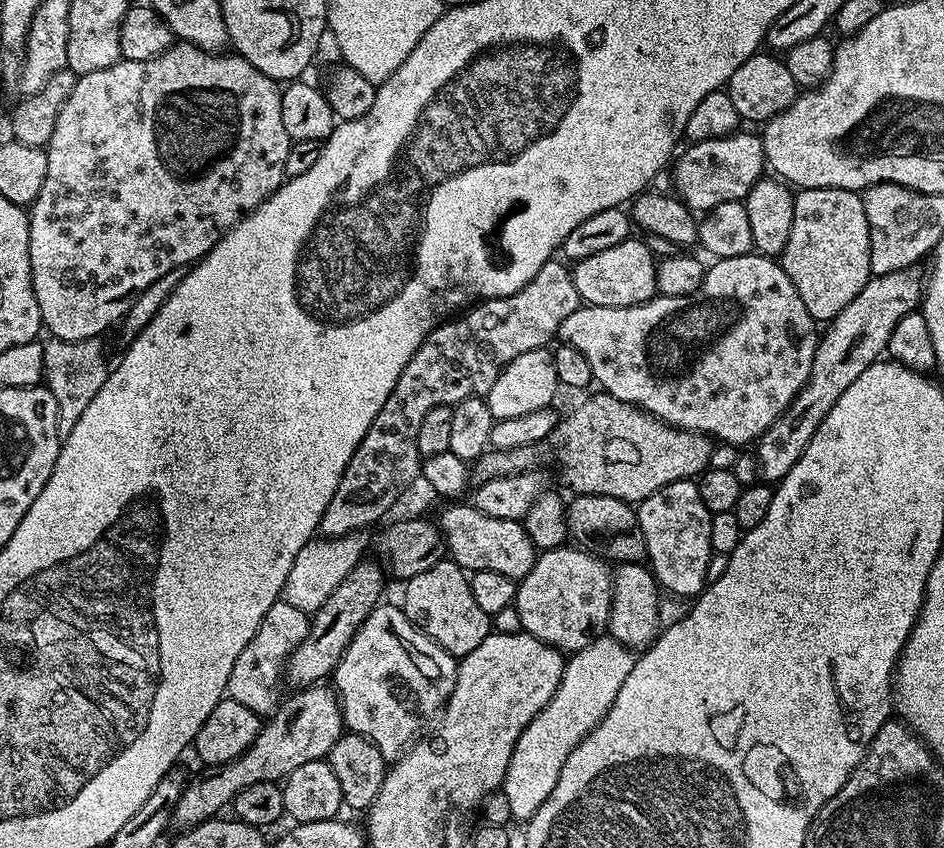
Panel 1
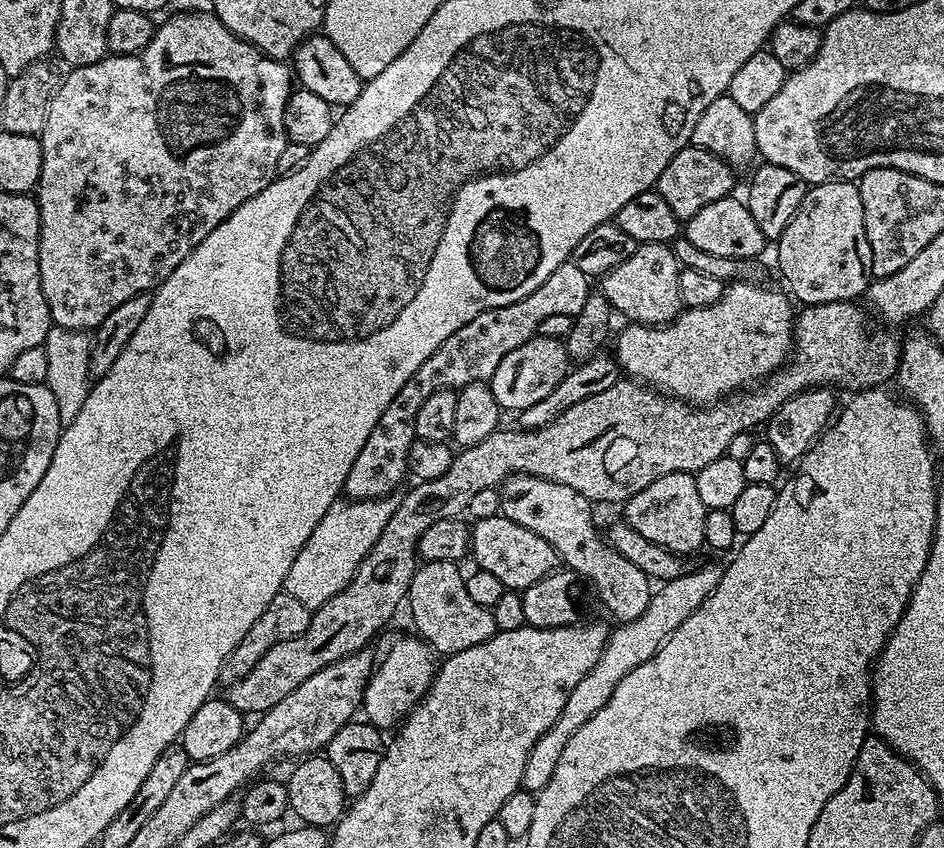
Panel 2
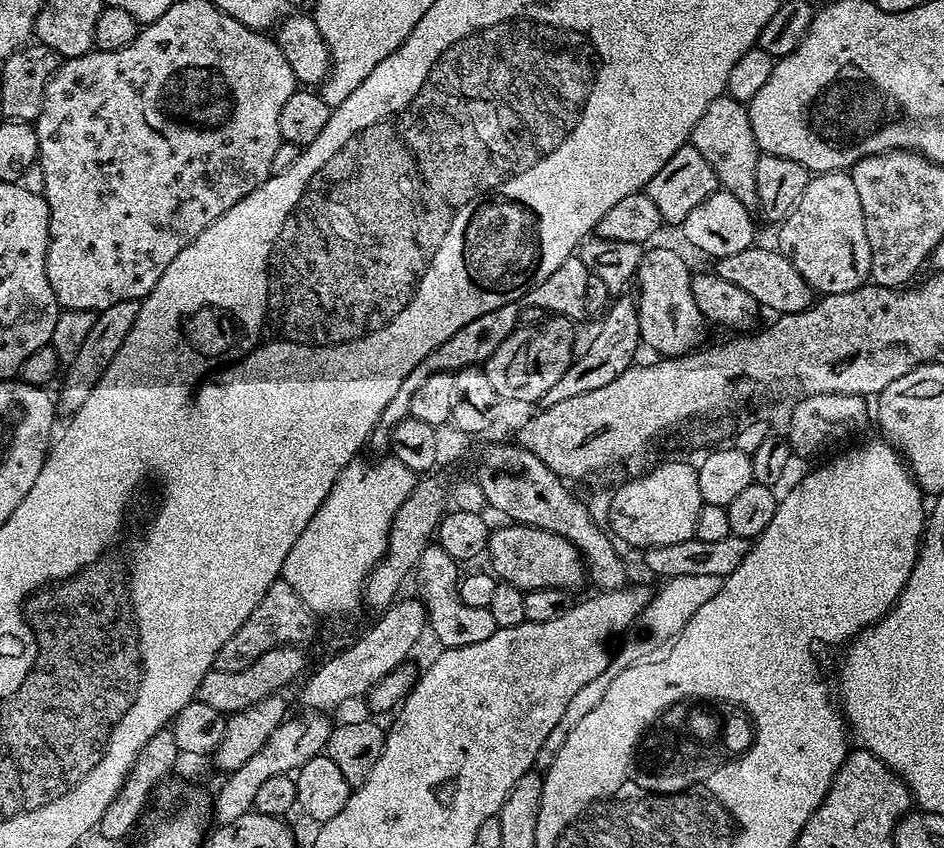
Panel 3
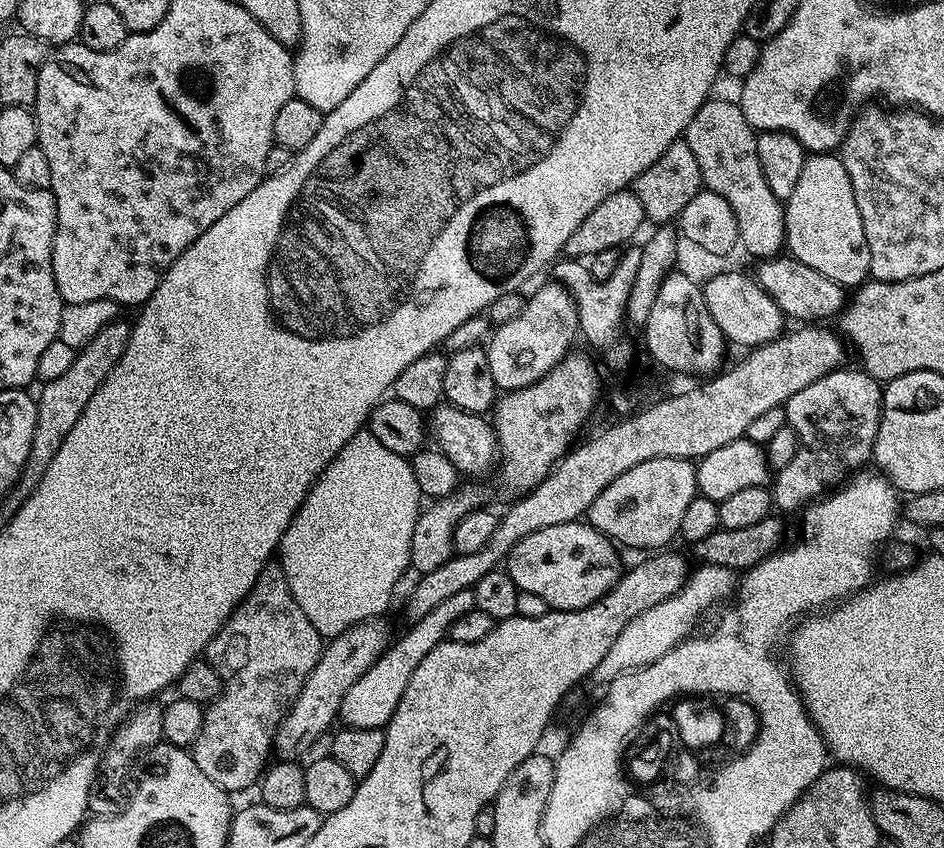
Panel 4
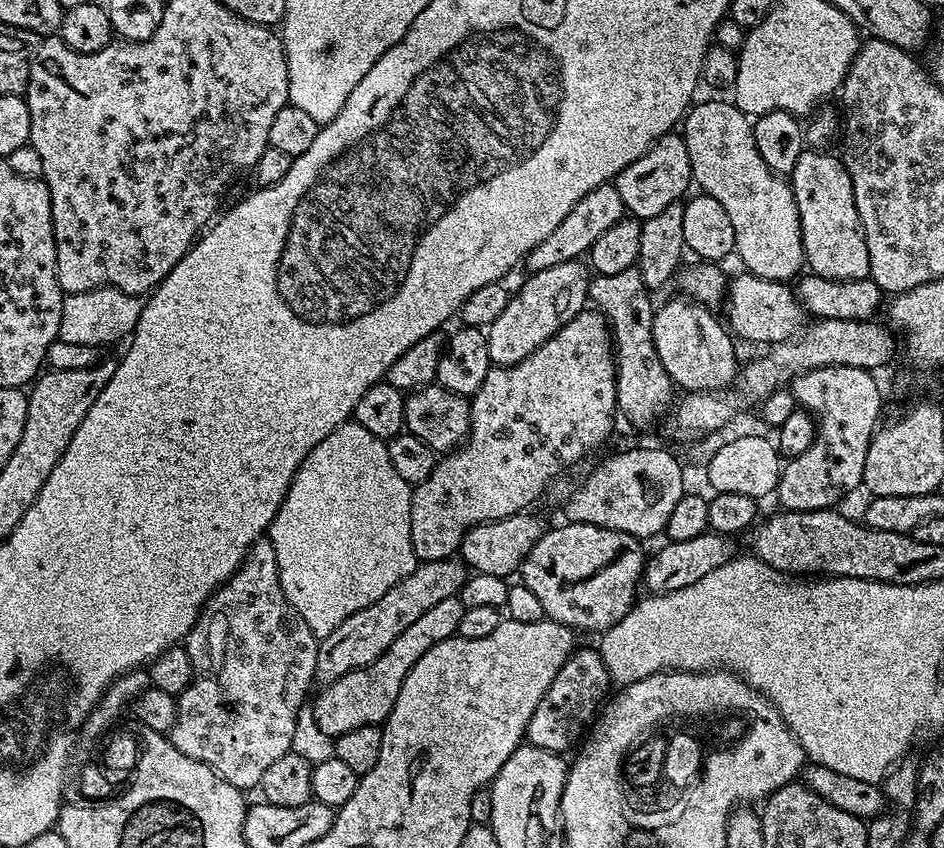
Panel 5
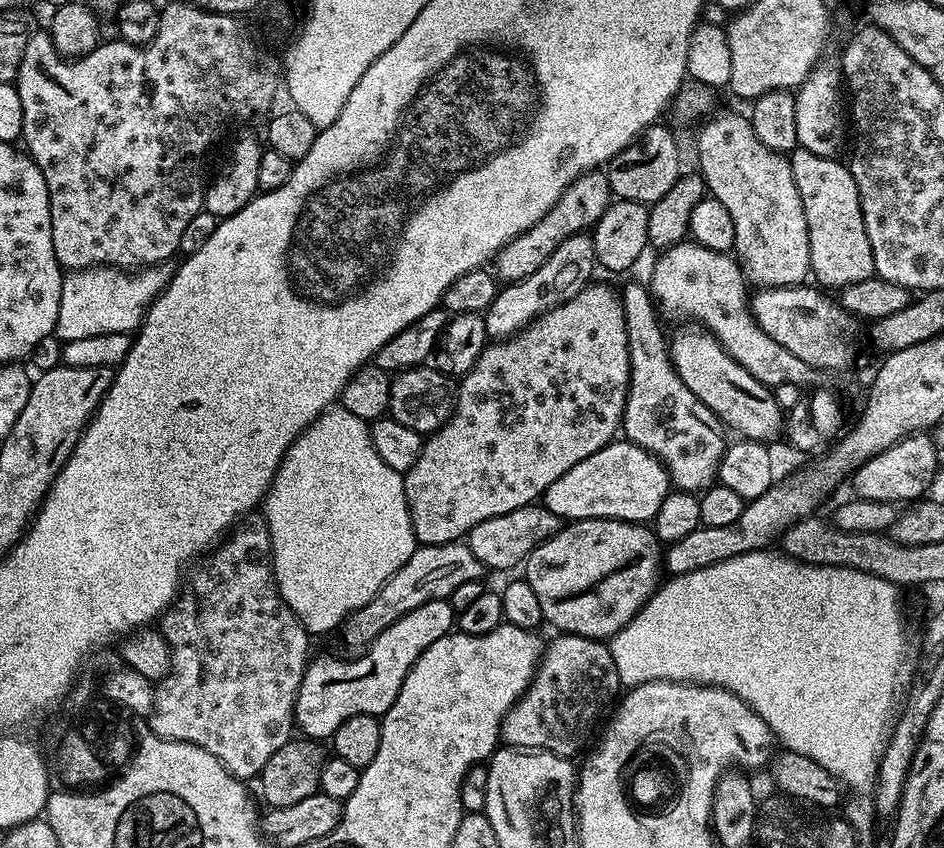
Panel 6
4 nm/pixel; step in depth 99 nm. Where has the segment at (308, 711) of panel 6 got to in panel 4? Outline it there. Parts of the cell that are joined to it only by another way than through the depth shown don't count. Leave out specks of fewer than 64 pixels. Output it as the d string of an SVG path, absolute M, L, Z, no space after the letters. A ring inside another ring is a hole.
M471 588L461 590L459 594L453 594L451 598L446 598L446 602L441 602L439 606L434 606L426 618L420 618L407 625L408 629L400 637L393 639L389 643L387 650L346 690L346 698L342 698L339 719L349 728L384 728L388 719L394 714L398 702L402 702L402 694L406 694L406 685L414 675L414 670L418 670L418 662L434 650L443 640L449 639L454 622L458 618L469 616L476 611L474 594Z

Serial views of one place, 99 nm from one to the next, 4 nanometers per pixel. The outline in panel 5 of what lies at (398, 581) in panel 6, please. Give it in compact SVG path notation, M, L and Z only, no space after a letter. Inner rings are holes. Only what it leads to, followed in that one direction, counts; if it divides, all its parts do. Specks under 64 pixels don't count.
M459 558L417 563L416 569L402 578L402 582L390 586L378 602L370 602L370 606L366 606L366 610L358 610L358 614L350 614L350 618L346 618L334 634L319 641L316 680L327 686L354 670L373 664L394 642L394 638L398 638L398 634L402 634L402 630L406 630L406 626L411 626L417 618L422 618L430 606L438 606L442 598L457 595L469 575L469 569Z

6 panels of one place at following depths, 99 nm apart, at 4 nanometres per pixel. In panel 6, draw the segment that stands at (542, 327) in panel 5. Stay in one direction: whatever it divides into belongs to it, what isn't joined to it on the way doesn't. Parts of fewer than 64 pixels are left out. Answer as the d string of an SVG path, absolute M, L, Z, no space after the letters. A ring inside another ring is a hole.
M581 234L566 238L542 266L532 276L524 280L508 282L497 291L496 297L484 309L482 315L486 322L486 330L489 337L507 338L520 331L531 320L535 320L543 312L549 312L564 304L570 298L574 298L583 288L587 288L593 279L592 271L597 271L596 251L591 235Z

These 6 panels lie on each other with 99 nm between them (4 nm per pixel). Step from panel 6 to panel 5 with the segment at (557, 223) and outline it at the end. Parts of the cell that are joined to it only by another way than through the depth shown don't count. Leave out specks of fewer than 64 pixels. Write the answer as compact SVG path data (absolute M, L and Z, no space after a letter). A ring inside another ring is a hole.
M609 182L598 186L579 200L570 210L570 214L566 214L566 218L562 218L562 222L558 222L558 226L554 229L554 234L550 234L550 238L538 242L536 249L525 258L523 267L528 268L529 273L533 273L550 270L550 266L558 266L562 262L580 260L583 252L584 255L591 253L594 242L598 242L598 238L602 238L602 234L606 234L606 230L610 230L610 226L625 219L625 216L624 203L622 198L618 198L615 183Z

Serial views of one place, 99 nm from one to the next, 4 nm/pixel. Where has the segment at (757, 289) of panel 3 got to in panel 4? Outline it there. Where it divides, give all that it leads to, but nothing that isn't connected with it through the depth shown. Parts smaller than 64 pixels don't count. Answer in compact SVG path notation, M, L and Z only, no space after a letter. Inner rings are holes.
M781 254L764 258L754 271L754 279L774 298L774 302L784 311L789 321L796 322L828 322L828 319L839 317L846 303L846 289L843 284L834 282L834 278L826 278L826 274L818 274L806 262L798 262L791 254Z

